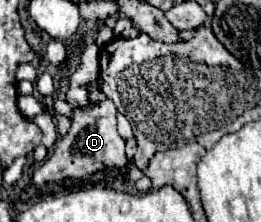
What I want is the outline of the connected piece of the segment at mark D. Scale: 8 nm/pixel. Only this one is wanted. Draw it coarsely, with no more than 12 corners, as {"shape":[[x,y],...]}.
{"shape":[[96,83],[90,105],[30,183],[44,185],[126,165],[116,105]]}

